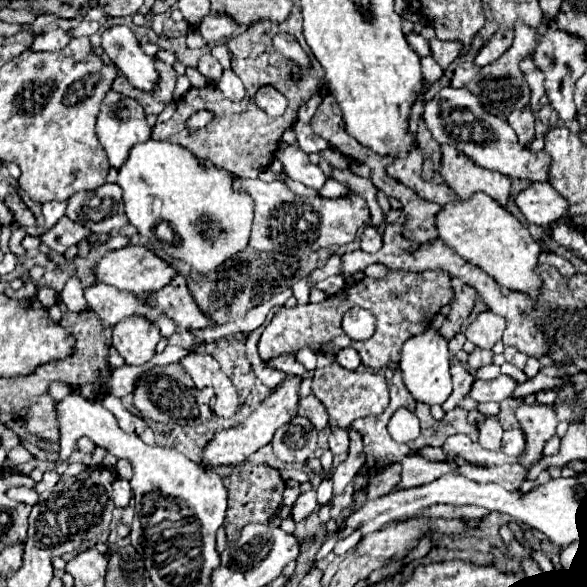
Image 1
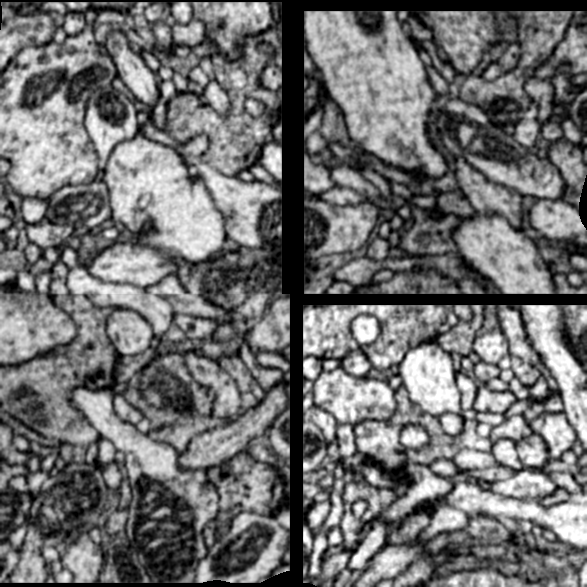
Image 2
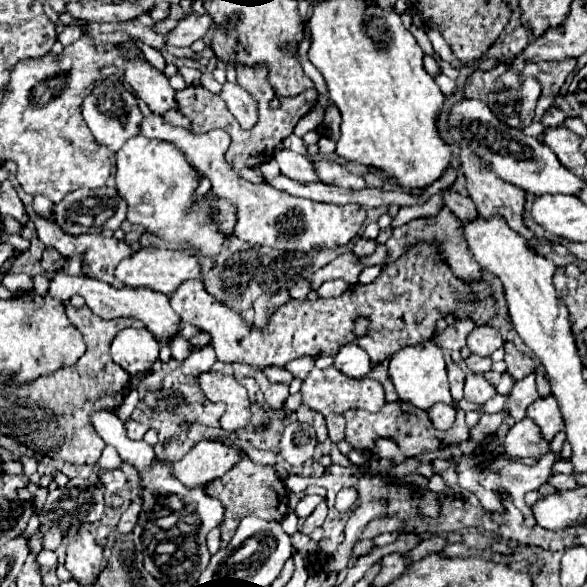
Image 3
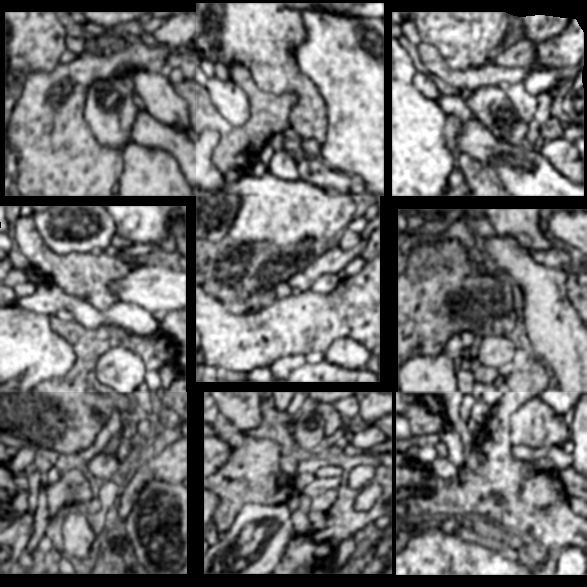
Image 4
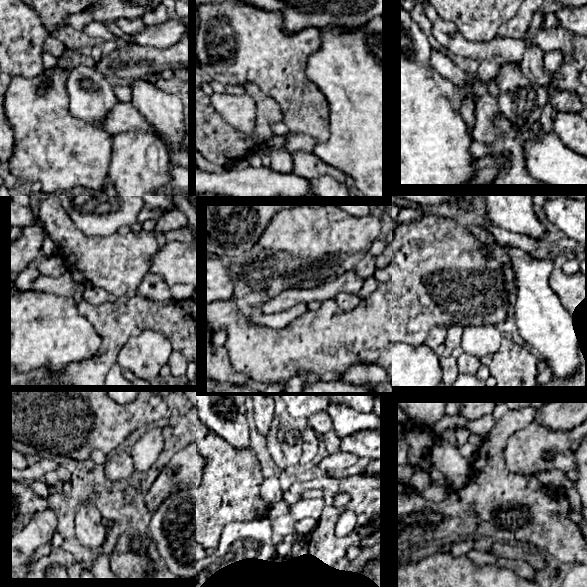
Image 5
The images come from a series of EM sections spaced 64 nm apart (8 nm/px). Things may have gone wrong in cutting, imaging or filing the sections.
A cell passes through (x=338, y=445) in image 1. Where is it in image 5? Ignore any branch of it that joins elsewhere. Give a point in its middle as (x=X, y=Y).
(x=321, y=423)

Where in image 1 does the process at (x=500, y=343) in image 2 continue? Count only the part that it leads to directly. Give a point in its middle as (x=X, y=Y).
(x=484, y=333)

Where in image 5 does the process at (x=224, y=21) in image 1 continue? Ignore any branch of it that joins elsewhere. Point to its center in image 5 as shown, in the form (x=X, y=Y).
(x=164, y=36)

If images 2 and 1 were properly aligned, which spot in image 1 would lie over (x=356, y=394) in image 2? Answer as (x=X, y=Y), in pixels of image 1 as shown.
(x=349, y=390)

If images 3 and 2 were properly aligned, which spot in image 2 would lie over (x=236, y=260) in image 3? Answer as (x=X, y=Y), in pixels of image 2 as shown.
(x=223, y=257)

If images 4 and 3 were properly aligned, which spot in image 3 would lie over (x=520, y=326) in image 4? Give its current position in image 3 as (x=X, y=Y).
(x=507, y=319)

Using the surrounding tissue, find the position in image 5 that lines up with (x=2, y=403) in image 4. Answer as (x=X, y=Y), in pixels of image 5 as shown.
(x=23, y=408)

